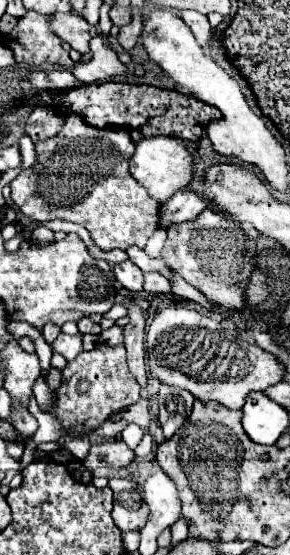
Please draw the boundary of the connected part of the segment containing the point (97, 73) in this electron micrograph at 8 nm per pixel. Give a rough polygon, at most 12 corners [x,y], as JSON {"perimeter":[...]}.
{"perimeter":[[102,35],[90,40],[92,60],[72,68],[80,82],[126,74]]}

